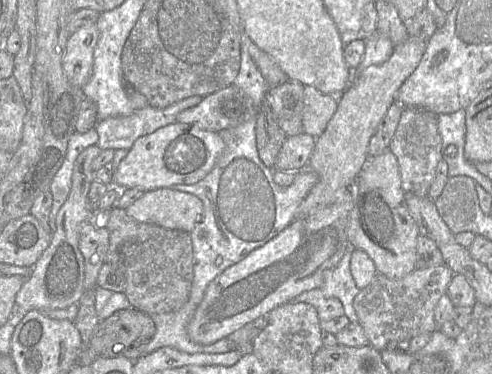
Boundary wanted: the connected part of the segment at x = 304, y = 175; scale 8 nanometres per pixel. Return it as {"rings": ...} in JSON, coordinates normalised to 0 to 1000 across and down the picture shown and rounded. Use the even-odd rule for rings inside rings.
{"rings":[[[490,128],[488,184],[476,214],[476,227],[488,235],[510,270],[510,305],[486,334],[443,353],[457,382],[457,401],[441,425],[431,455],[404,487],[392,495],[350,495],[341,505],[386,516],[400,524],[413,543],[413,586],[398,599],[386,623],[392,652],[392,754],[382,805],[356,834],[309,840],[307,853],[317,872],[317,888],[309,906],[293,925],[280,930],[287,949],[297,949],[329,928],[350,928],[378,944],[459,944],[480,933],[478,920],[465,904],[447,906],[431,920],[413,922],[386,909],[382,866],[409,810],[423,762],[465,714],[488,701],[514,668],[539,655],[545,644],[575,618],[600,583],[610,545],[616,540],[632,503],[646,481],[644,465],[628,447],[602,460],[596,489],[583,500],[563,495],[555,481],[559,452],[543,447],[528,425],[520,390],[522,305],[537,273],[545,227],[533,206],[522,176],[510,158],[500,131]]]}

